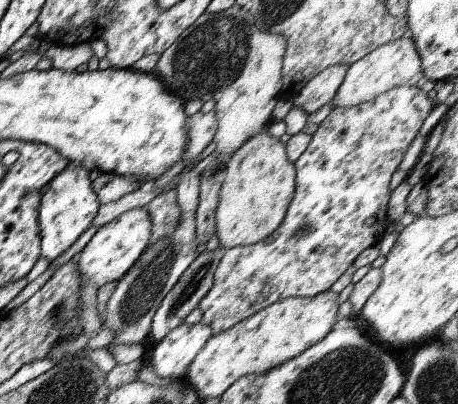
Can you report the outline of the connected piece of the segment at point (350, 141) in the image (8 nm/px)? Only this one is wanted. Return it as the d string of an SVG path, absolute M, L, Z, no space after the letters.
M395 87L373 100L354 107L335 107L318 124L307 150L294 162L295 194L281 224L258 243L226 249L214 274L214 284L200 300L202 323L218 335L241 320L289 297L312 297L329 290L333 283L370 246L377 245L389 224L387 209L392 191L389 181L400 168L425 118L435 108L433 100L418 87Z

